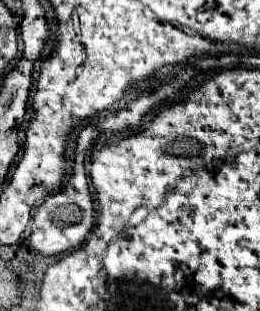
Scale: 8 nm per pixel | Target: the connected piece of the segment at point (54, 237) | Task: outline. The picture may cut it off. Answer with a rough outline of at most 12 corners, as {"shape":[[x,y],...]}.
{"shape":[[82,150],[72,174],[32,216],[30,248],[82,246],[96,210]]}

